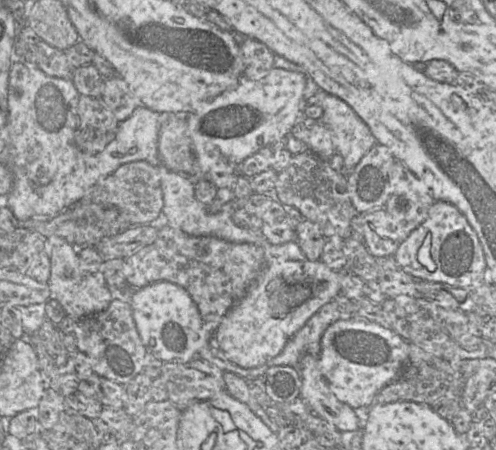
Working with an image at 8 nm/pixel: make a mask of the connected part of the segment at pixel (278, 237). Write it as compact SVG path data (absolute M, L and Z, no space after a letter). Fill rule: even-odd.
M273 201L262 216L263 226L261 233L271 244L283 244L296 240L295 228L291 226L291 220L286 212L285 206L278 201Z

